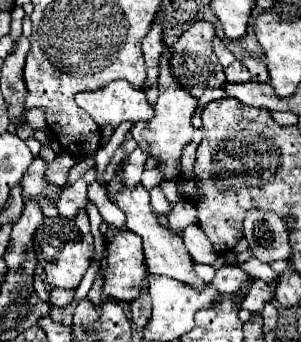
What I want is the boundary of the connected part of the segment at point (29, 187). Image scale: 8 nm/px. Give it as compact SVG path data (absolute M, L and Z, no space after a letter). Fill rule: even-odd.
M34 160L32 166L26 170L22 182L22 196L24 196L24 204L30 204L30 202L36 202L34 200L34 194L42 194L46 196L52 204L56 204L62 188L60 186L54 186L52 182L48 182L46 178L46 162L44 160Z

